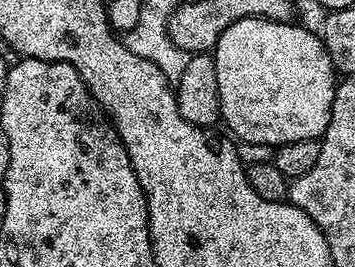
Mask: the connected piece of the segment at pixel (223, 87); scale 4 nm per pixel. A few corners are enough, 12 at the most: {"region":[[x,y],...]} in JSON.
{"region":[[233,22],[213,49],[236,141],[319,140],[337,69],[299,22]]}

